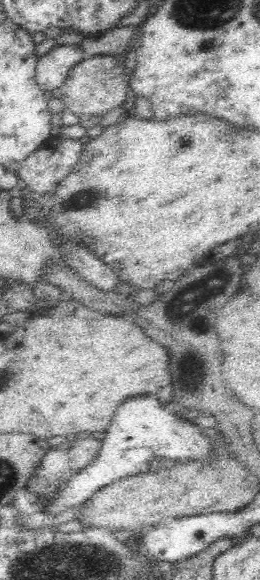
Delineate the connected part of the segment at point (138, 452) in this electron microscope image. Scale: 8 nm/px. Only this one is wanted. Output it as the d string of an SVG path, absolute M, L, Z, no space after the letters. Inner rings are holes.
M142 394L123 402L102 435L102 447L98 455L84 469L74 473L69 481L59 489L53 502L47 506L45 514L60 514L63 510L84 503L100 488L117 480L150 472L153 459L169 458L169 461L205 460L213 456L210 438L203 435L202 428L180 418L179 413L167 411L153 394Z

